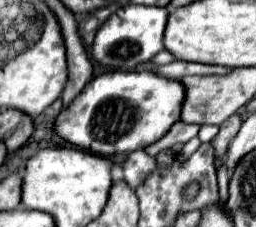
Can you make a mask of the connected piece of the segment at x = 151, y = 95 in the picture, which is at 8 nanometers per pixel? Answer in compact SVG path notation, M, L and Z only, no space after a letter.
M113 71L95 77L85 93L57 117L55 131L69 143L97 155L131 153L159 141L177 121L185 103L185 87L153 71Z

